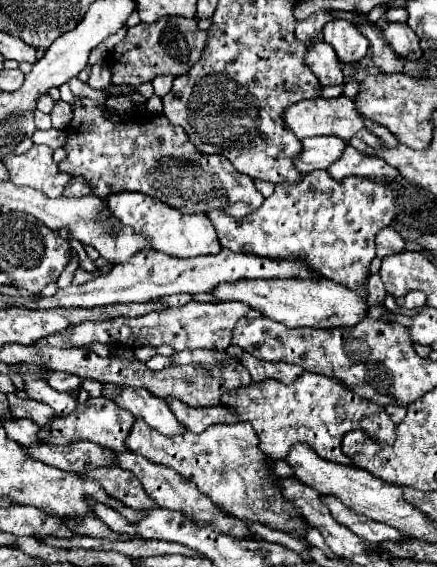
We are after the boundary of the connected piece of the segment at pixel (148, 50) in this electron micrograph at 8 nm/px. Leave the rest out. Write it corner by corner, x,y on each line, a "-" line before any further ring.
162,17
152,25
138,23
136,27
128,29
126,37
112,51
112,83
140,85
152,81
158,75
184,75
200,59
206,39
206,31
198,27
194,17

